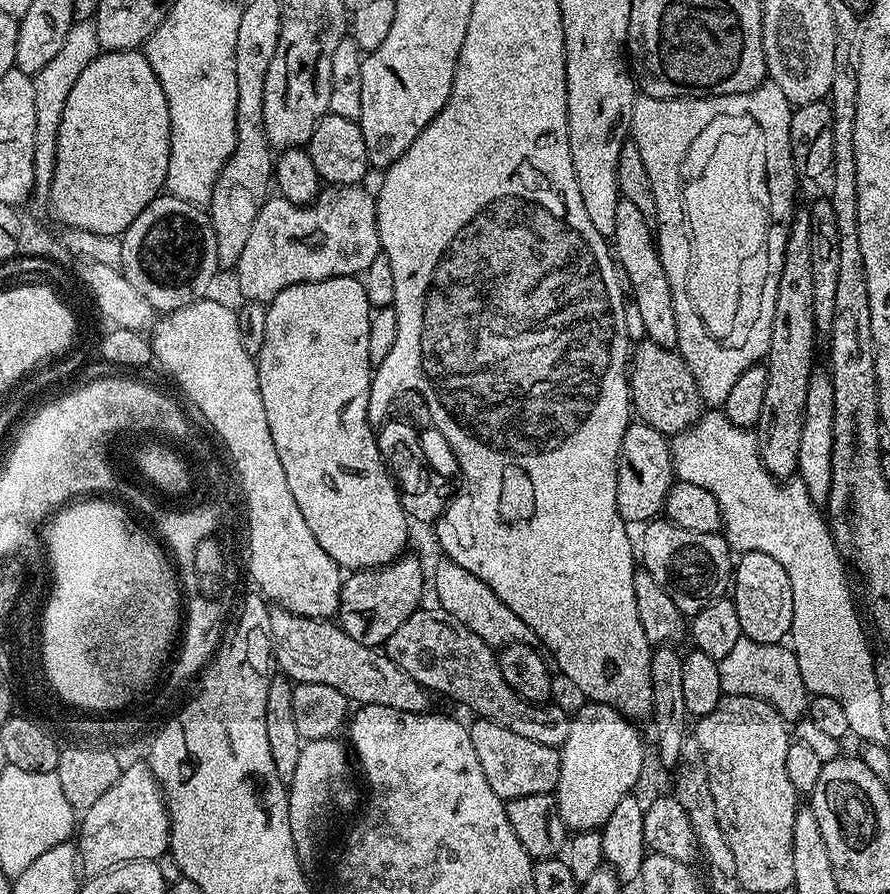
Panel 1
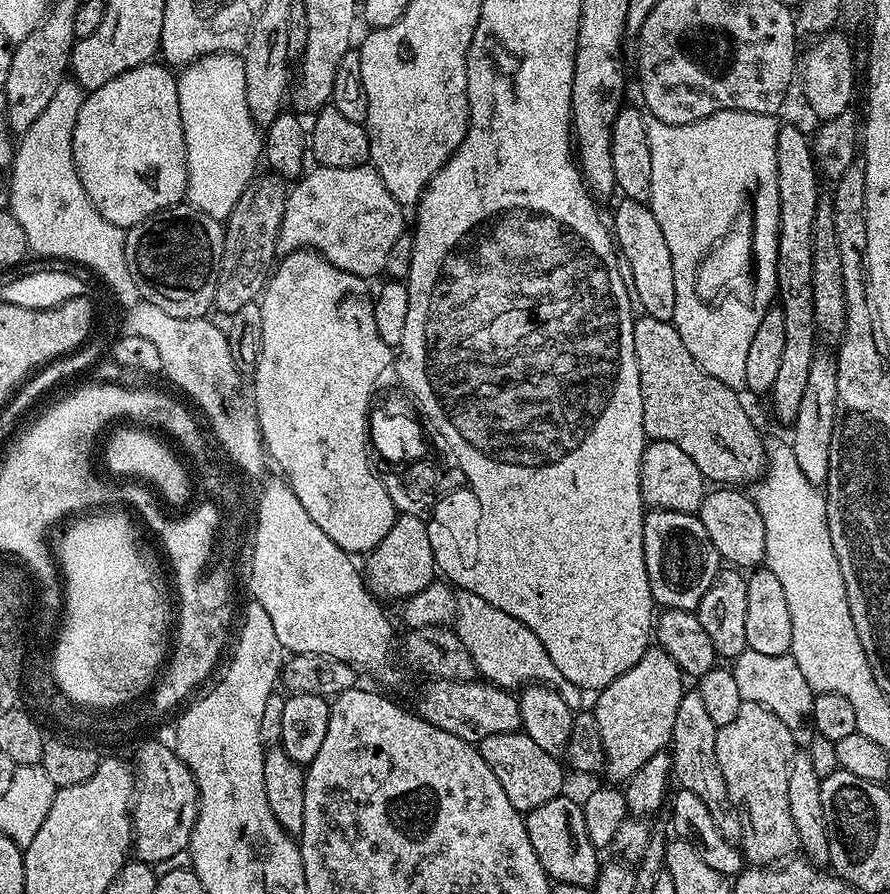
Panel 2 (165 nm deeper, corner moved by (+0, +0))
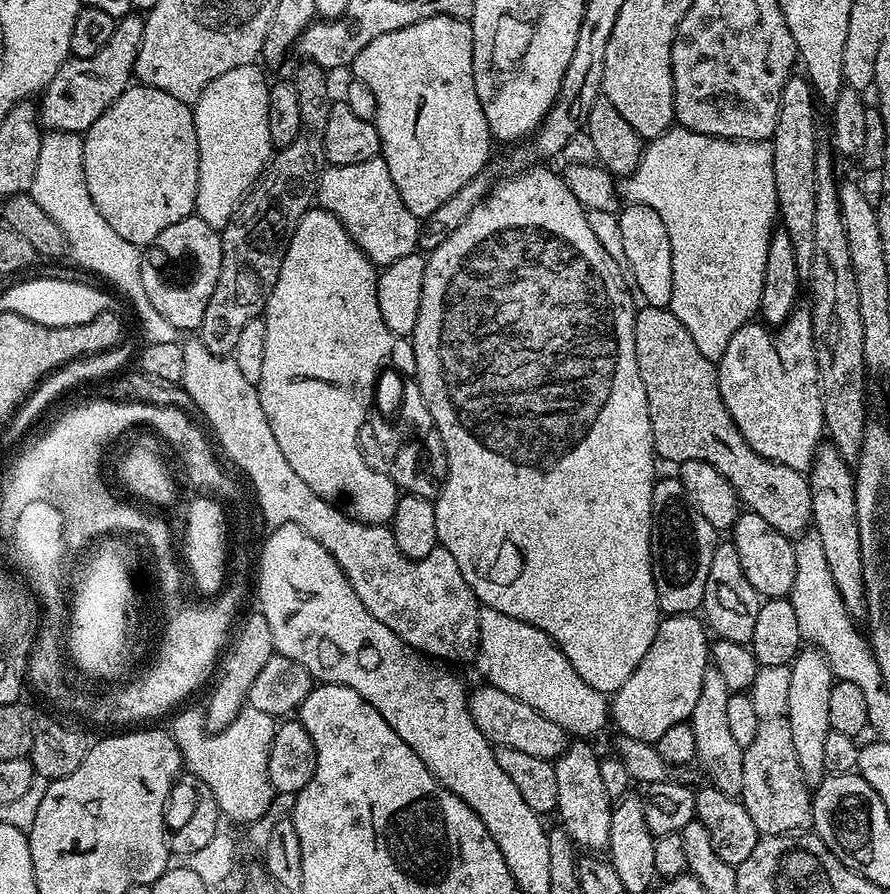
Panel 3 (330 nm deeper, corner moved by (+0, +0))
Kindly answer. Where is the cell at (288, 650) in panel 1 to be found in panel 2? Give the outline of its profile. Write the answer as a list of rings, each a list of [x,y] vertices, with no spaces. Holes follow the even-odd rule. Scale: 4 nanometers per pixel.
[[[475,678],[468,681],[429,679],[429,684],[420,692],[420,701],[414,705],[415,711],[426,722],[438,726],[438,730],[446,730],[446,734],[454,734],[454,738],[462,738],[467,744],[479,745],[482,738],[490,738],[490,734],[506,734],[519,732],[520,702],[511,691],[498,688],[495,684]]]

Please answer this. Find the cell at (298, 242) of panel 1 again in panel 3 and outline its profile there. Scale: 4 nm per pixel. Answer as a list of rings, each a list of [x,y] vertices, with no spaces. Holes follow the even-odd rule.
[[[383,156],[366,158],[366,162],[354,162],[354,166],[333,164],[325,167],[320,176],[320,184],[316,187],[316,200],[319,207],[340,219],[352,241],[365,252],[373,264],[383,266],[398,262],[398,258],[406,258],[406,254],[417,251],[421,221],[414,214],[410,214],[410,210],[406,210],[406,202],[402,202],[398,186],[394,186],[394,178],[390,178],[390,170],[386,170]]]

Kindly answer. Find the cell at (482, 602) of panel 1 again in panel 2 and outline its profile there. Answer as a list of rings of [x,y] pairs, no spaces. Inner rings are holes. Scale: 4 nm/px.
[[[466,591],[457,595],[454,633],[470,652],[477,673],[487,683],[505,690],[519,690],[529,684],[546,684],[555,688],[567,704],[579,705],[580,689],[562,678],[562,670],[554,666],[550,654],[546,654],[546,646],[538,642],[538,634],[534,634],[530,626],[518,622],[518,618],[510,618],[506,610],[490,606],[486,598],[478,598],[478,594]]]

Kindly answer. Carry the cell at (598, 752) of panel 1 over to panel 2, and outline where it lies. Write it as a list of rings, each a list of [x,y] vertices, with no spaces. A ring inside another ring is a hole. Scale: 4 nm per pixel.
[[[659,646],[649,647],[640,661],[626,674],[614,678],[610,686],[600,689],[598,706],[594,709],[601,742],[604,747],[606,772],[616,782],[627,782],[638,766],[665,751],[671,745],[674,718],[686,691],[686,677],[680,667]]]

